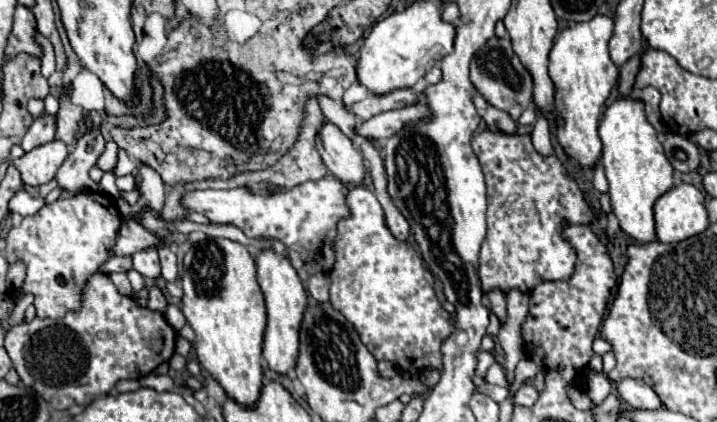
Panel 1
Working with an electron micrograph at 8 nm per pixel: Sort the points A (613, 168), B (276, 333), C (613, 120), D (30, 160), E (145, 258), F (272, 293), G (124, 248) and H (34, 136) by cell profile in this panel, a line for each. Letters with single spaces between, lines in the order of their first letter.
A C
B F
D
E
G
H

